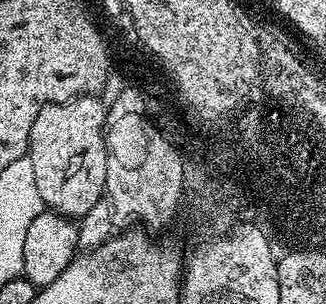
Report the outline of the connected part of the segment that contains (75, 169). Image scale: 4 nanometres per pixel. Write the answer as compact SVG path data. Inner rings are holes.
M97 95L76 97L73 101L65 101L62 105L45 105L39 111L35 123L31 127L29 152L27 156L35 171L36 186L42 195L42 203L46 210L61 214L62 217L79 219L95 207L106 196L105 180L107 179L109 151L105 146L106 102Z

